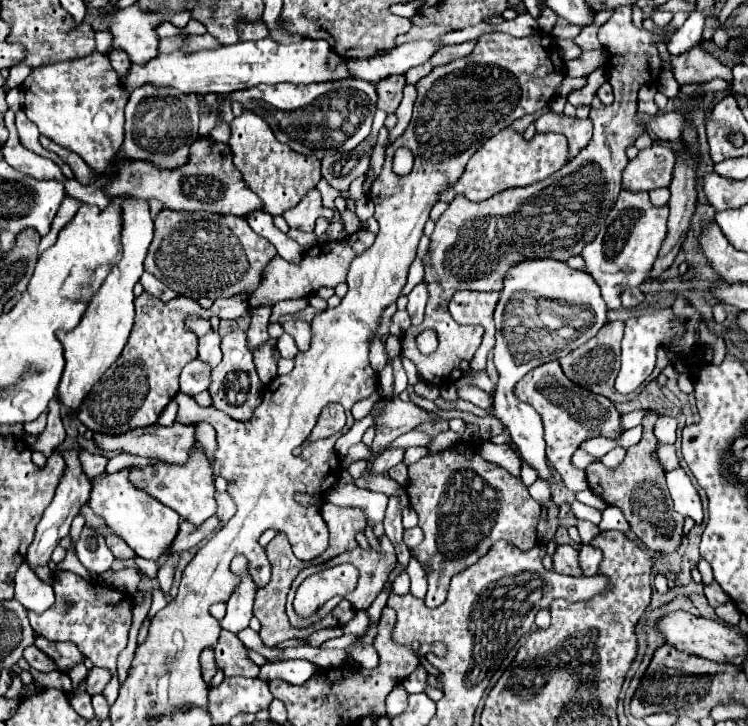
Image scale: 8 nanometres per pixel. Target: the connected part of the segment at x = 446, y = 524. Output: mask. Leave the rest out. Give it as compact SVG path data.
M446 448L410 464L408 496L420 518L418 526L424 530L424 540L412 554L420 564L432 568L426 598L440 598L440 602L444 602L450 576L478 562L498 540L508 540L524 552L538 544L536 526L542 506L528 494L520 478L484 460L478 452L466 458L456 448Z

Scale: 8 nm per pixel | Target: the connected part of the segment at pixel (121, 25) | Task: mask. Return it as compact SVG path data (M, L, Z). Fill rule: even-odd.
M136 4L128 6L128 8L122 8L122 10L116 10L112 16L110 16L110 32L114 34L114 42L112 42L112 48L122 48L128 56L130 56L130 62L134 64L146 64L152 56L156 56L156 48L158 48L158 36L154 34L154 28L160 24L160 20L190 20L191 12L185 11L179 17L176 14L172 17L162 16L158 12L144 12L140 8L136 8Z

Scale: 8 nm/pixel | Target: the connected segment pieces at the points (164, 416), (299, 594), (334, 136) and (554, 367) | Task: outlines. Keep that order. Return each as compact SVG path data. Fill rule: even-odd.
M172 400L172 402L164 408L164 412L160 414L160 418L156 420L156 426L158 426L158 424L160 424L160 426L170 426L170 424L174 424L174 422L176 422L176 414L178 414L178 402Z
M340 564L308 576L296 590L294 612L300 618L314 616L318 608L332 596L346 596L346 592L354 590L356 580L358 572L348 564Z
M342 78L320 84L258 84L252 88L234 90L226 96L218 96L214 110L204 102L204 98L200 98L200 110L206 116L214 114L216 120L222 122L222 102L240 102L244 110L254 112L266 120L282 144L288 144L300 154L312 154L322 160L338 152L354 150L370 134L378 94L372 82L356 78Z
M556 360L542 364L542 366L534 368L532 372L528 372L516 384L514 392L518 394L520 400L532 404L532 408L540 414L540 418L544 422L544 438L546 438L546 446L548 446L546 448L548 462L556 468L556 472L562 476L566 486L572 488L574 492L588 488L586 474L576 470L570 464L570 456L574 454L574 450L578 448L580 442L602 434L602 430L606 430L606 434L612 434L612 440L618 440L622 436L622 424L620 424L620 414L618 414L616 406L606 396L594 394L586 388L580 388L578 384L572 384L564 376L564 372Z

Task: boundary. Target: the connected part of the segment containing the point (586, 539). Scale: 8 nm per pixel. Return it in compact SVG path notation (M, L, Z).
M578 520L578 530L580 530L580 538L584 544L590 544L598 534L600 534L600 528L588 520Z

